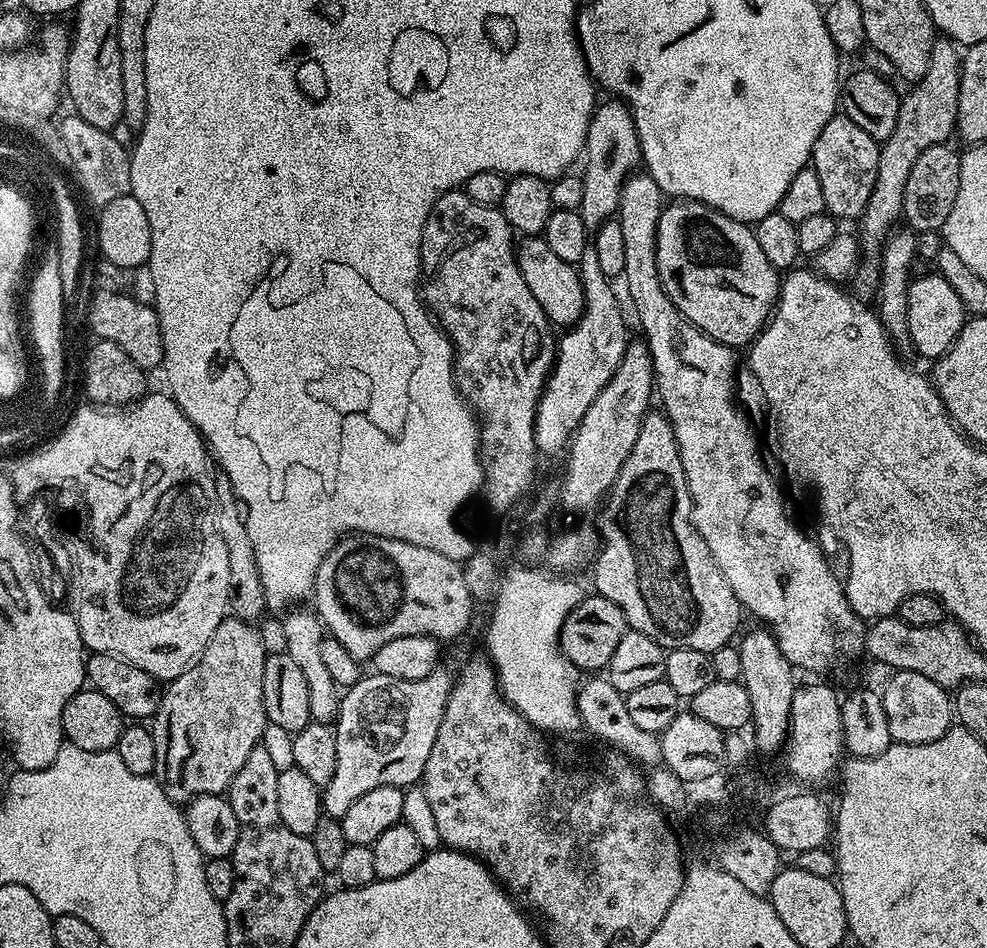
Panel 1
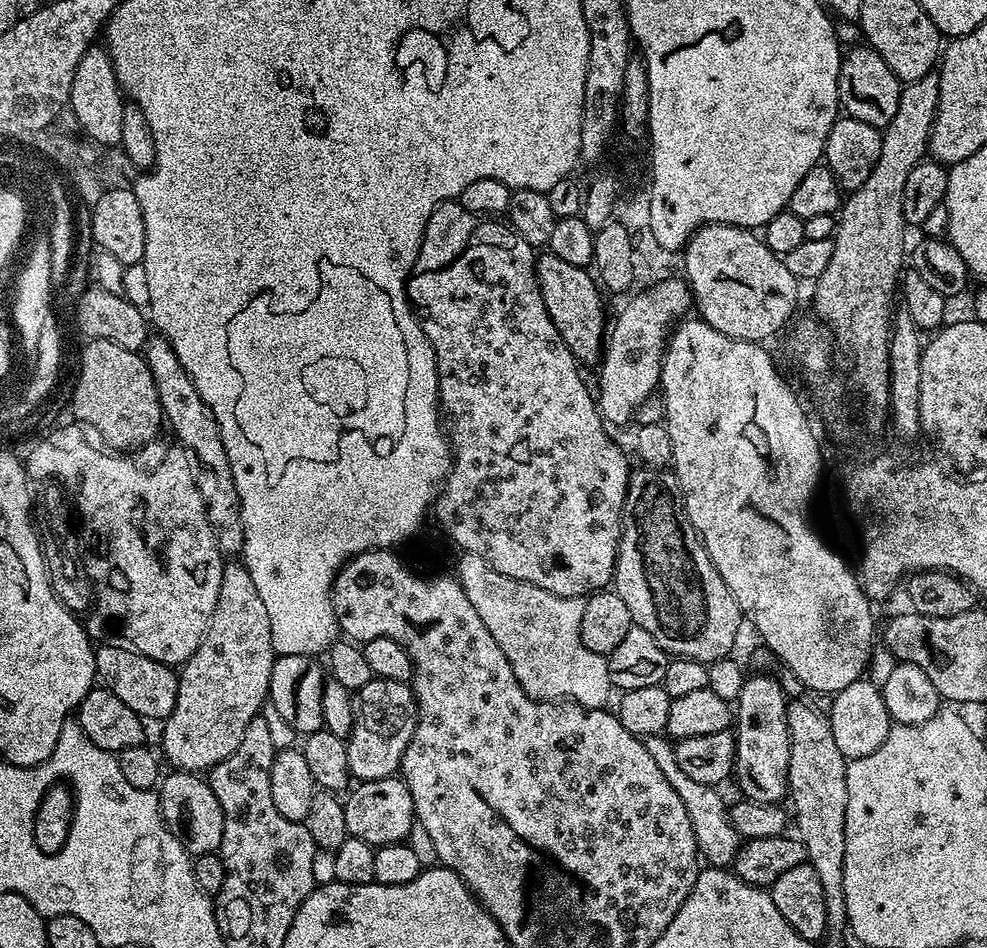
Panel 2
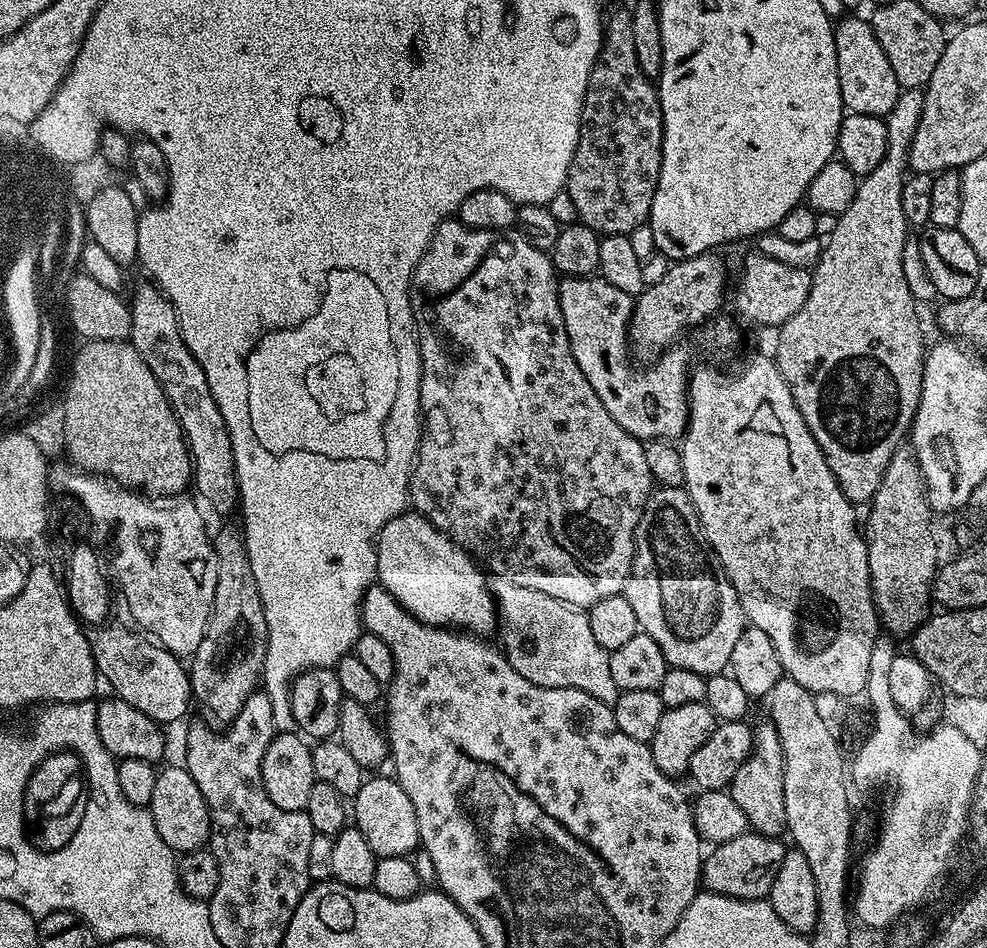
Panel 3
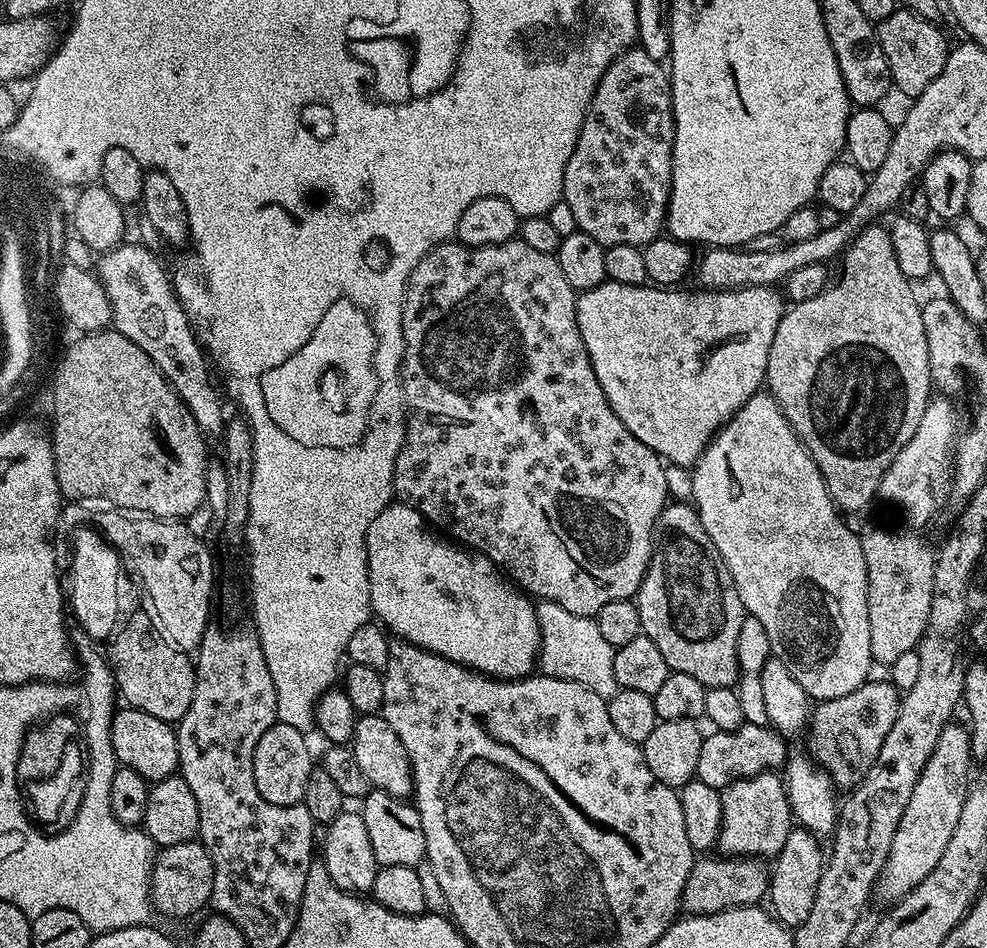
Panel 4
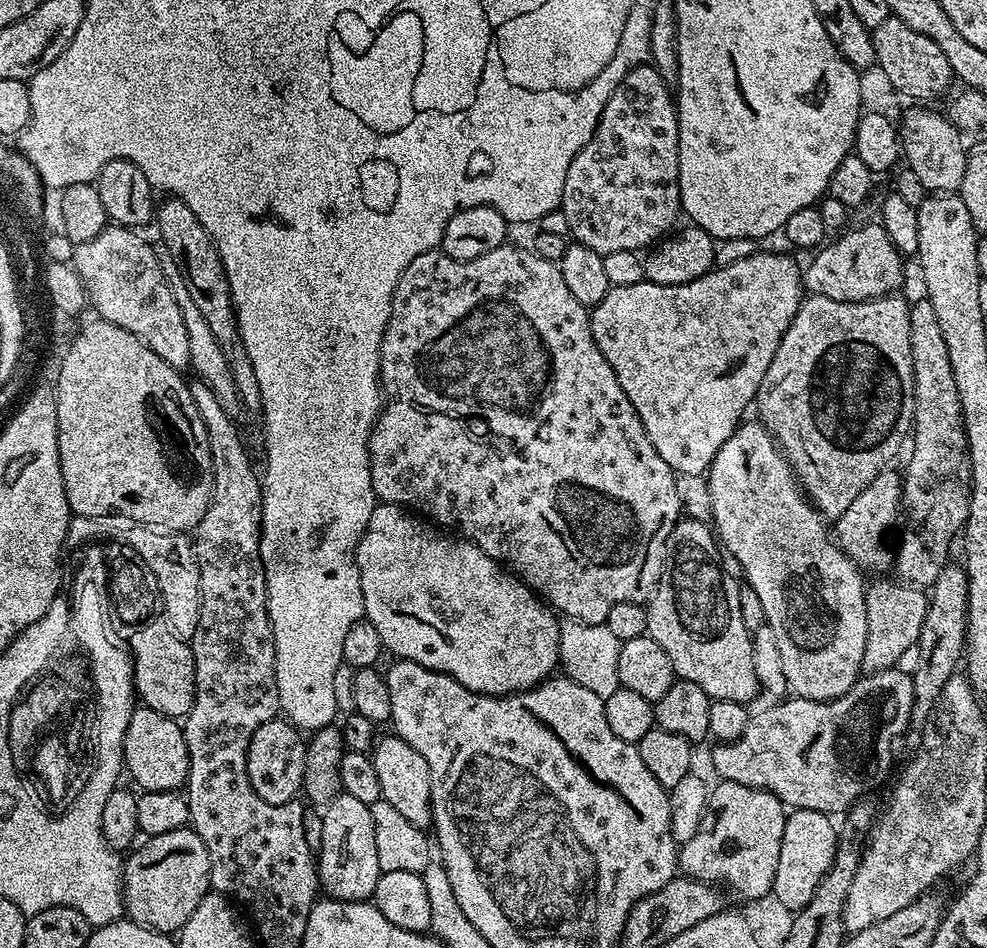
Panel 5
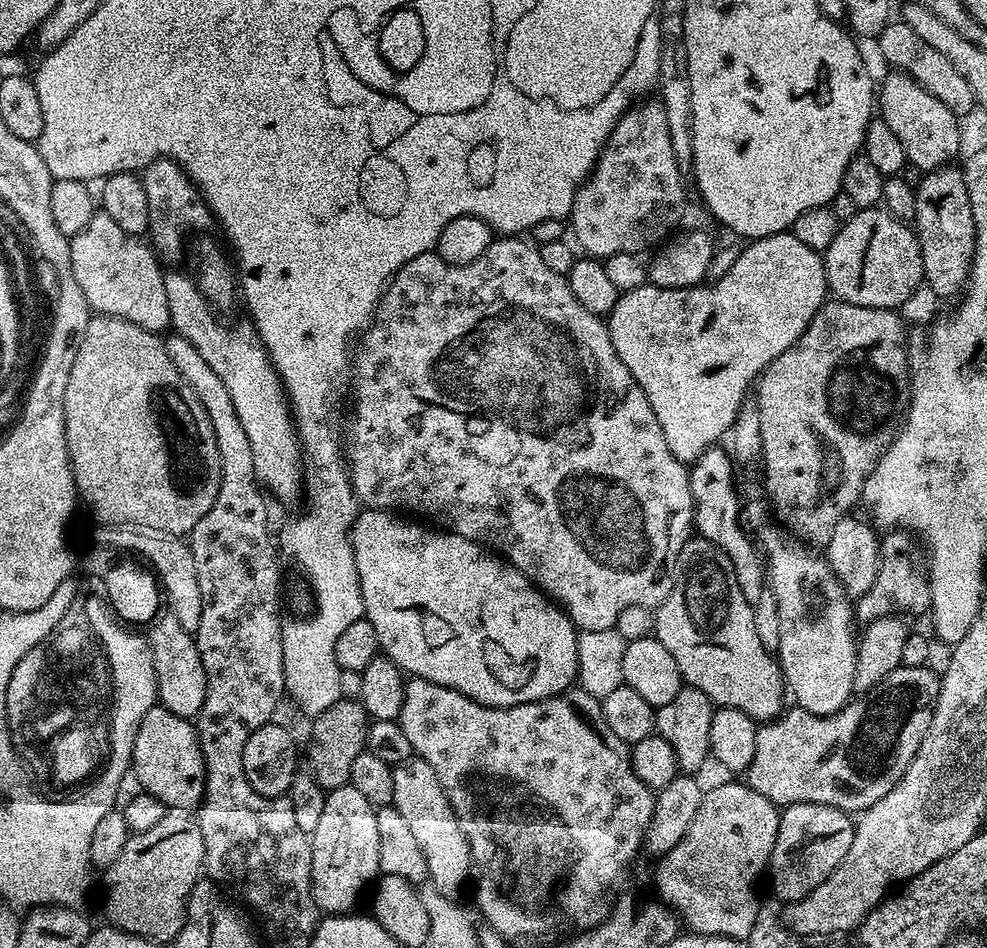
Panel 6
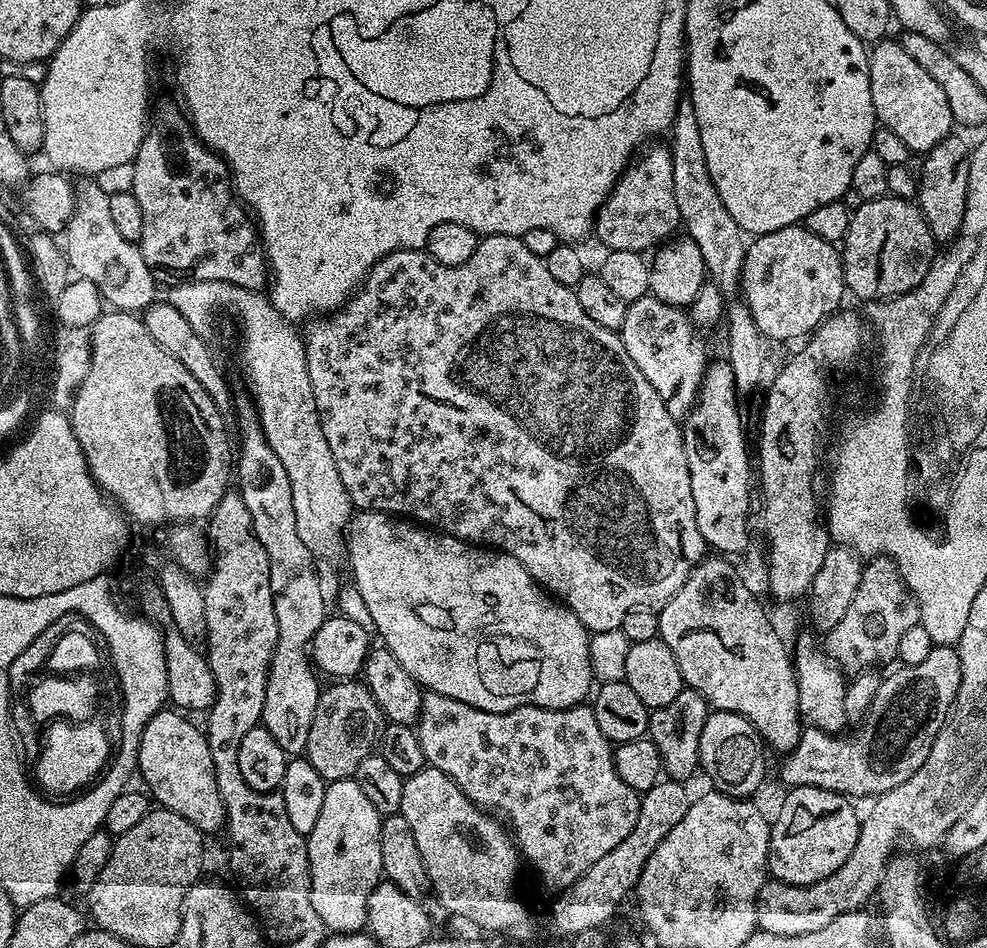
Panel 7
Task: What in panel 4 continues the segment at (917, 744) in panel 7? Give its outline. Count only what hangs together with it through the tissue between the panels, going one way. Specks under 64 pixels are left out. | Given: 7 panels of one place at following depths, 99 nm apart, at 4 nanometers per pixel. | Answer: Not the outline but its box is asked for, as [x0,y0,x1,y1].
[695,679,901,790]

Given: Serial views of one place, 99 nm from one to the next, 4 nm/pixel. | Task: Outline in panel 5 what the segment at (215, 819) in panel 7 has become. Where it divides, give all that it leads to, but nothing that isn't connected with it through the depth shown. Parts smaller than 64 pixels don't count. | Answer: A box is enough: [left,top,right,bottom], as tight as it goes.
[124,706,190,792]

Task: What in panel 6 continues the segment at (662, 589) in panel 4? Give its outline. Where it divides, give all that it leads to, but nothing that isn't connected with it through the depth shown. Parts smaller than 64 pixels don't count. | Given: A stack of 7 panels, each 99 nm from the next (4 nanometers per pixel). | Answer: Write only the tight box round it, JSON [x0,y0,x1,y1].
[654,542,786,722]

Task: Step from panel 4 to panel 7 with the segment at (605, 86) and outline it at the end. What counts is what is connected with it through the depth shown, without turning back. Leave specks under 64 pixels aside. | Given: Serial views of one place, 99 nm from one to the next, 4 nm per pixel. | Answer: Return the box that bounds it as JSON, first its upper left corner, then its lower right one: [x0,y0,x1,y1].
[594,146,681,254]

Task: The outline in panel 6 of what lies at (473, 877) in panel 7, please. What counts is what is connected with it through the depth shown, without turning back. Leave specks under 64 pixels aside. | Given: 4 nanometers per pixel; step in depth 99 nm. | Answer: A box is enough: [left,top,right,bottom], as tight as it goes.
[391,758,473,898]

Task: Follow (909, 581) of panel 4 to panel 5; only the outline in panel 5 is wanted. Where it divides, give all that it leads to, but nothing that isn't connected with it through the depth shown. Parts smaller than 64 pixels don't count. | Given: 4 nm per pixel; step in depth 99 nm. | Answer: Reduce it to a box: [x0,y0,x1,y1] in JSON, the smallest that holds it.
[861,578,928,675]

